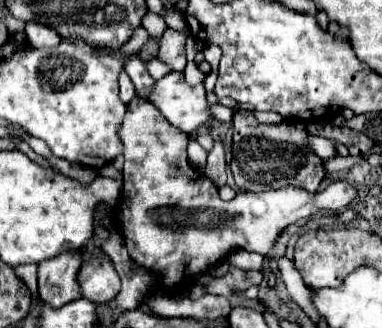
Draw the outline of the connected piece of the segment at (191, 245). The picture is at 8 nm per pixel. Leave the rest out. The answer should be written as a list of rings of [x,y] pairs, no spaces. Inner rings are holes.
[[[139,96],[127,106],[119,138],[125,144],[124,183],[122,201],[115,208],[115,224],[131,260],[157,274],[165,290],[193,284],[199,274],[209,272],[235,246],[271,256],[275,238],[285,226],[317,210],[341,210],[357,196],[351,184],[337,180],[319,194],[289,186],[259,194],[239,192],[233,200],[223,202],[217,186],[189,164],[189,136],[171,126],[155,106]]]

